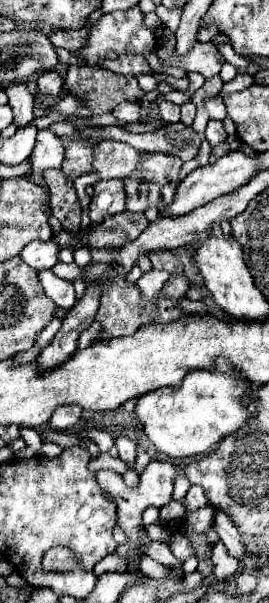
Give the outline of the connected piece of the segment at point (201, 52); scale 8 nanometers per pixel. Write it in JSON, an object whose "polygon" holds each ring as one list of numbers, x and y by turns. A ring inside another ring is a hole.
{"polygon":[[197,42,187,56,177,56,177,54,173,54,165,64,181,66,181,68,185,68,187,72,199,72,199,74,203,74,205,78,213,78,213,76,219,74,221,64,225,64,225,58,223,58,223,54,219,52,217,44,213,44,213,42,199,44,199,42]]}

